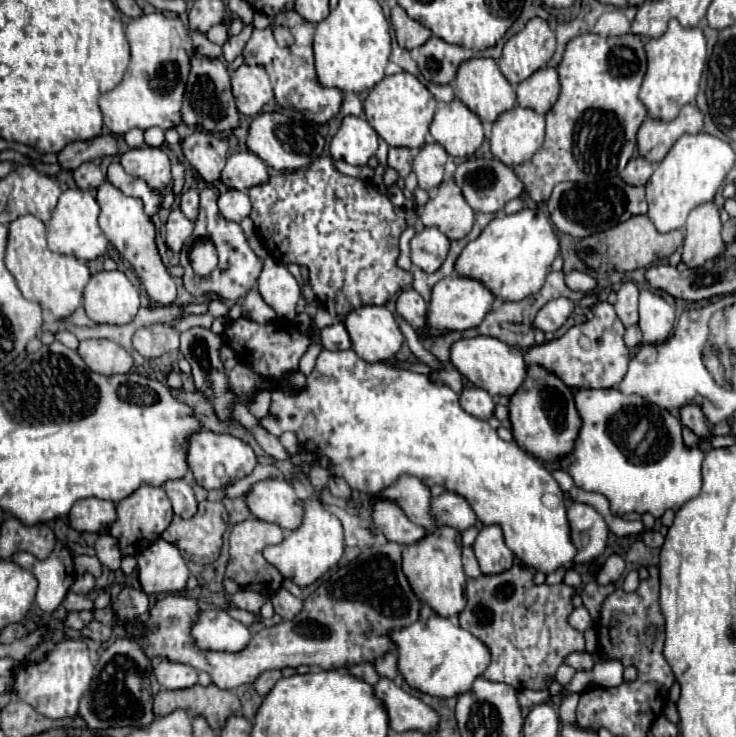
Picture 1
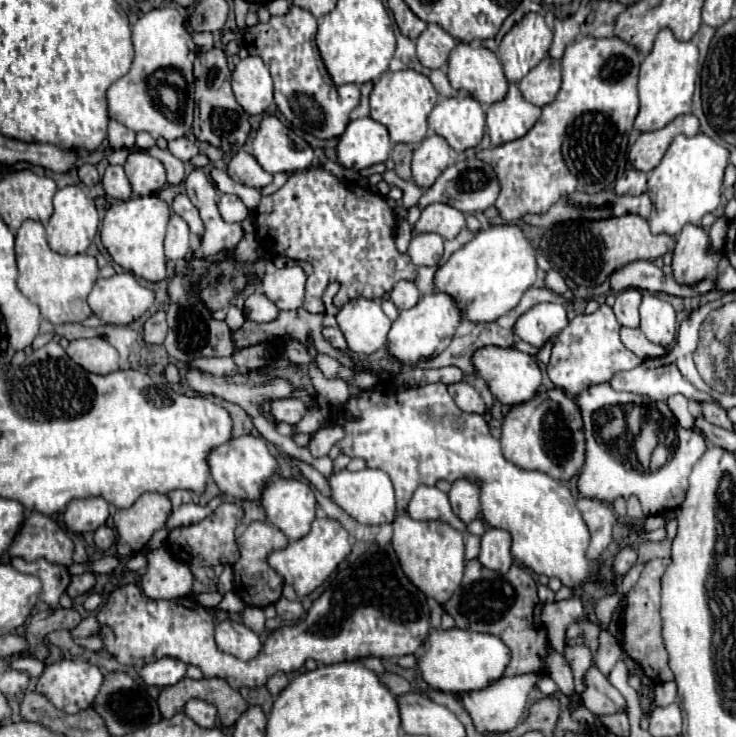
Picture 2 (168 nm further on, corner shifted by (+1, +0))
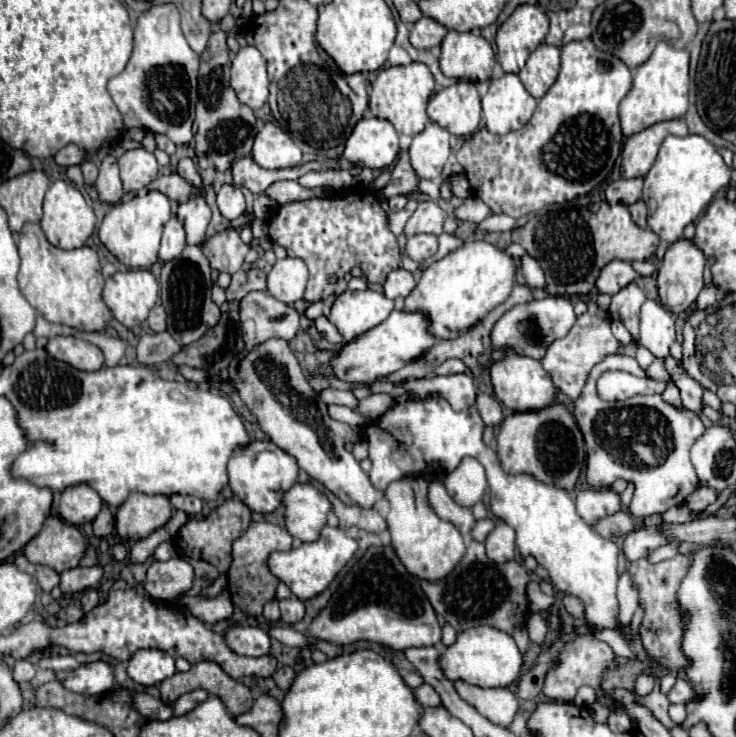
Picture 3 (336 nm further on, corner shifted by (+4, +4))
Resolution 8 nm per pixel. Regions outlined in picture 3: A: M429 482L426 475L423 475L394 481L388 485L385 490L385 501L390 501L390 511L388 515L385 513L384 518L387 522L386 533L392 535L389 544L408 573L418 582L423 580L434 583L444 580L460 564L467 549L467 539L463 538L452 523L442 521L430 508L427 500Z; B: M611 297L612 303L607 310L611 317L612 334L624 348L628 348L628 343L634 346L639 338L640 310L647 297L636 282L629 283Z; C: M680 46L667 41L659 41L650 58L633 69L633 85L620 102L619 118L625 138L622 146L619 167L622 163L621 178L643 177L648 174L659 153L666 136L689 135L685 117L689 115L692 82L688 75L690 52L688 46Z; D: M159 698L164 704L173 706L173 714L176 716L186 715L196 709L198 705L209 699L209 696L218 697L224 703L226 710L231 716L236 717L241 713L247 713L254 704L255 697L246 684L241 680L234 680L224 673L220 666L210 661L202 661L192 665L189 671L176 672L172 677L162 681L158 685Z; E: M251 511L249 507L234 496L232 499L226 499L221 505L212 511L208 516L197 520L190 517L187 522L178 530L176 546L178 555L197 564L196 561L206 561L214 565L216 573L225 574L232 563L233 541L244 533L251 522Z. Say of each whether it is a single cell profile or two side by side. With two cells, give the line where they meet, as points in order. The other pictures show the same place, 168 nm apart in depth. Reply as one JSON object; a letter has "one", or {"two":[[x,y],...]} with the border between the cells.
{"A":"one","B":{"two":[[611,320],[618,320],[635,339]]},"C":{"two":[[684,118],[676,117],[655,122],[625,138]]},"D":{"two":[[209,695],[203,688],[196,688],[182,694],[173,705]]},"E":"one"}

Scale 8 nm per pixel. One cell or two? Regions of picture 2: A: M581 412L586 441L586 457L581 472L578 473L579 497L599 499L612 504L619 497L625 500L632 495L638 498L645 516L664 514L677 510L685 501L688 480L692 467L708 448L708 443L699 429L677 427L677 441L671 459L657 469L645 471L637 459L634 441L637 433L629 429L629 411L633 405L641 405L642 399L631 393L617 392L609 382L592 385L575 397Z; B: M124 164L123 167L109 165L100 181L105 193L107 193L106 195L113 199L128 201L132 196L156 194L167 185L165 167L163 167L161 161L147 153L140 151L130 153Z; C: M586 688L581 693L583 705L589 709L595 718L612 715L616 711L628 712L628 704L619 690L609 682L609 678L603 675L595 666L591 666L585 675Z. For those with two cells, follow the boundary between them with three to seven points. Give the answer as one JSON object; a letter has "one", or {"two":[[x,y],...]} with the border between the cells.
{"A":"one","B":{"two":[[123,167],[128,181],[132,195]]},"C":"one"}

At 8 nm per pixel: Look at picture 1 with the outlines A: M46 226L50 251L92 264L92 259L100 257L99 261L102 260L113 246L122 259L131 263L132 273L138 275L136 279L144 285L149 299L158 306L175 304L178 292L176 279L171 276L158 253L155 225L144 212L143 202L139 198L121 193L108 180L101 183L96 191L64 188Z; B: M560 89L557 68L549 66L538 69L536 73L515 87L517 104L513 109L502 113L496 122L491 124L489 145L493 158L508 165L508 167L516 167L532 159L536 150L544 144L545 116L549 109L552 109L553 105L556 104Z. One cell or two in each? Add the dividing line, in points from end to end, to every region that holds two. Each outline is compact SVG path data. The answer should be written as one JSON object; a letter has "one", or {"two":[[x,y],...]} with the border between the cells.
{"A":{"two":[[94,191],[95,201],[99,207],[97,216],[99,227],[111,245]]},"B":{"two":[[516,104],[531,108],[544,116]]}}

